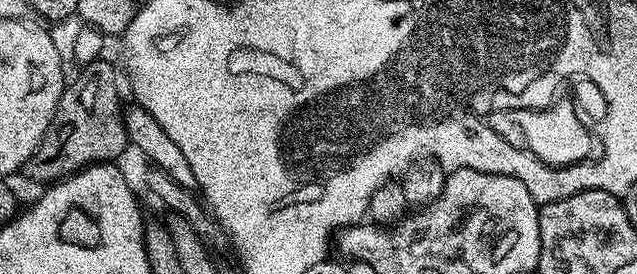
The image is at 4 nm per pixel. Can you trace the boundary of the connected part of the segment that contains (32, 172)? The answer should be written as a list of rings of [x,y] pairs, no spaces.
[[[100,57],[91,63],[82,64],[78,68],[79,76],[68,82],[63,88],[63,95],[55,110],[53,121],[45,133],[45,137],[39,142],[39,147],[25,164],[25,172],[31,179],[36,179],[42,185],[50,184],[83,170],[85,167],[92,167],[95,163],[109,163],[118,160],[118,155],[129,147],[124,119],[125,104],[119,100],[119,79],[115,76],[115,67],[106,63],[106,58]]]

